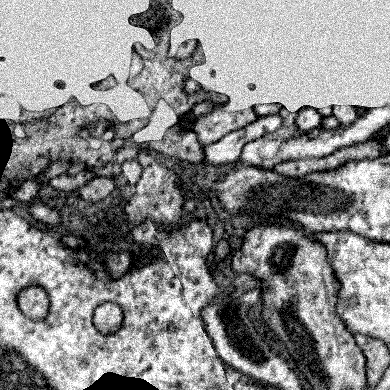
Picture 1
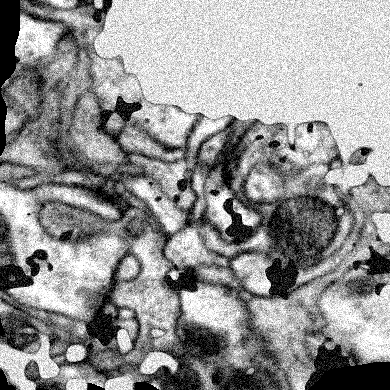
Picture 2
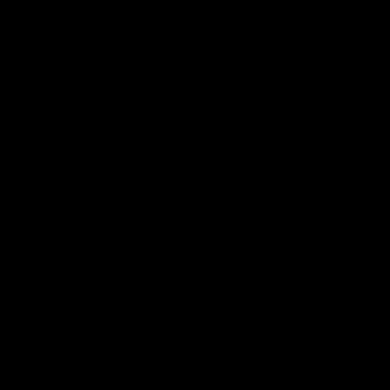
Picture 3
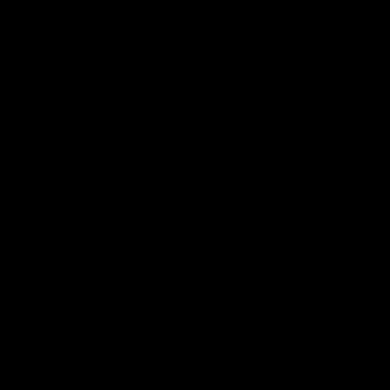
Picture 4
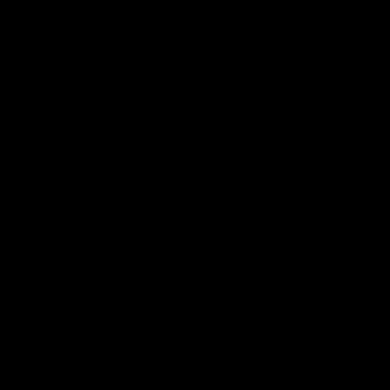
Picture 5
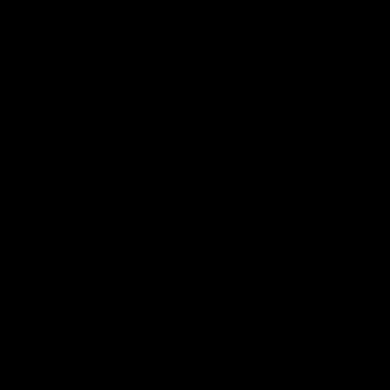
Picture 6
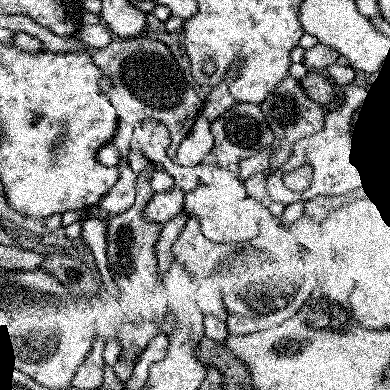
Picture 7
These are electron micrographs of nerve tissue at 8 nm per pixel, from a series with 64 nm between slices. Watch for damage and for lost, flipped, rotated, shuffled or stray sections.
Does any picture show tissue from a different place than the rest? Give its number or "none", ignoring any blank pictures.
1

